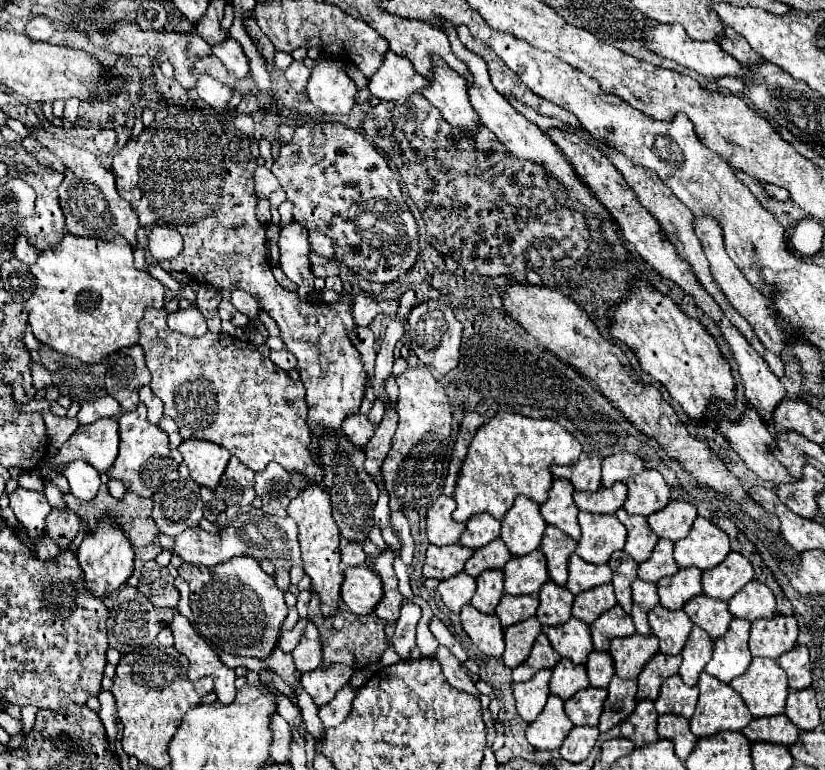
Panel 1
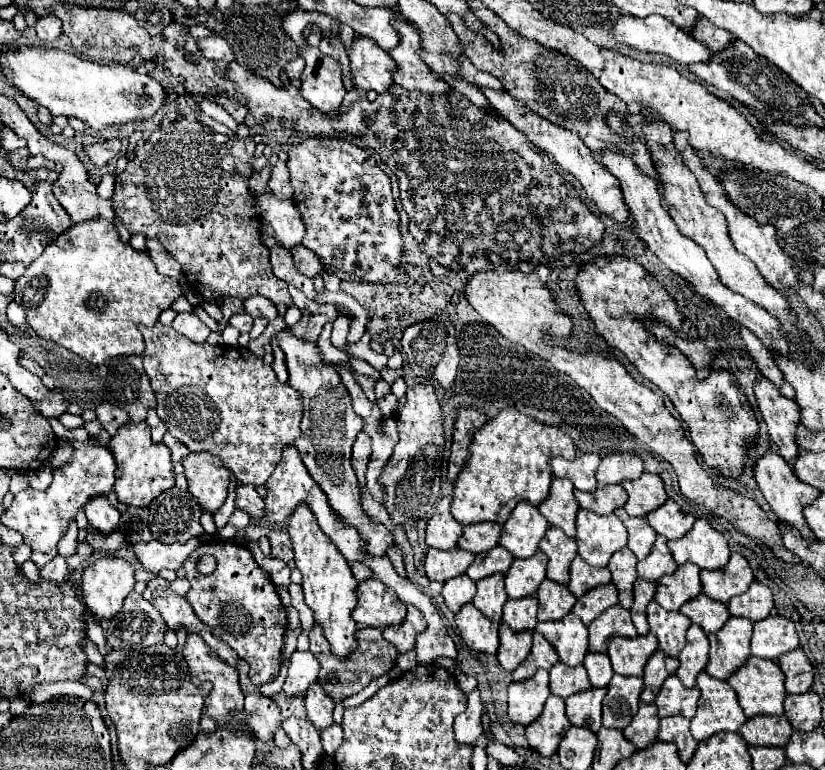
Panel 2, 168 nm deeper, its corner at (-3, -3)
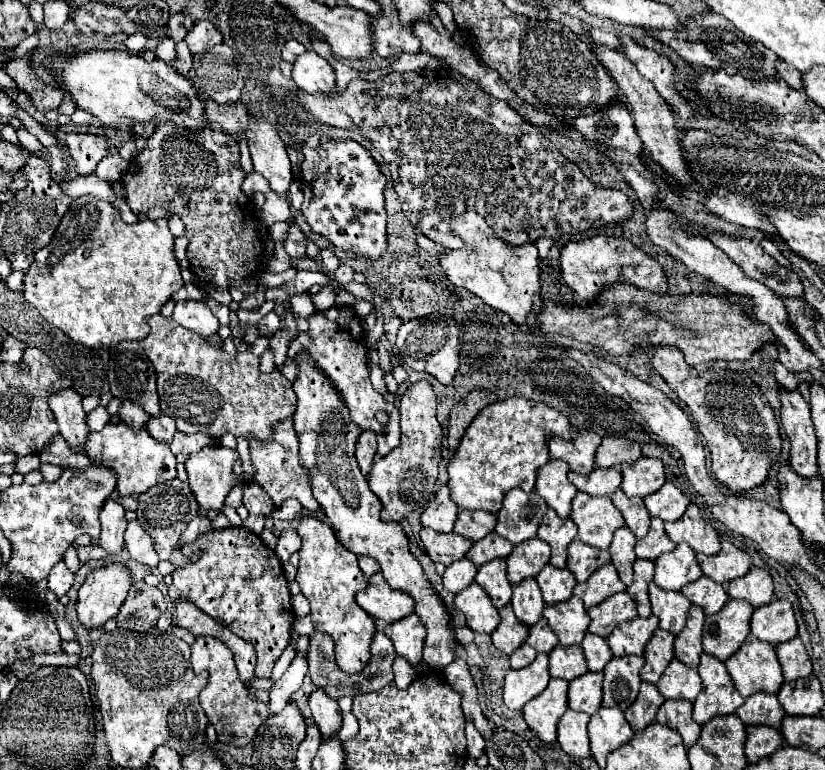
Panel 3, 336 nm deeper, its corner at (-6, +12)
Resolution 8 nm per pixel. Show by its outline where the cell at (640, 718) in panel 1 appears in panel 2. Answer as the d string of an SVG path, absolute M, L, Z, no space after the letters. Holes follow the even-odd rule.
M639 703L639 711L629 723L629 727L623 729L623 735L637 747L643 749L649 743L657 739L659 731L659 715L657 715L657 705L655 703Z

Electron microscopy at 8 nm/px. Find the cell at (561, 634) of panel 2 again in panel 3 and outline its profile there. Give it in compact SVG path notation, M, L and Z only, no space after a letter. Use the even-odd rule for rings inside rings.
M578 596L544 608L544 618L558 636L562 646L580 644L590 626L590 616Z

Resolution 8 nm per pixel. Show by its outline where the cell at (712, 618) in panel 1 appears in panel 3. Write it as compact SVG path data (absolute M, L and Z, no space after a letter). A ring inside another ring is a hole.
M702 576L696 582L686 584L680 590L692 604L700 606L704 610L704 614L716 614L724 608L724 604L730 600L730 596L726 596L726 590L722 588L722 584Z

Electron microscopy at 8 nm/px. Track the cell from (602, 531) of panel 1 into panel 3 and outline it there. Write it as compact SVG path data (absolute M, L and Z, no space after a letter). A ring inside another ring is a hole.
M584 492L576 494L570 518L578 526L578 540L600 550L608 550L612 542L612 532L624 526L622 512L618 512L608 496L594 498Z

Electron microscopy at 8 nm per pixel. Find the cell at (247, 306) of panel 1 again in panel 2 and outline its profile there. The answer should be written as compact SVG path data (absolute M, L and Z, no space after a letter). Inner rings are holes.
M253 295L253 299L245 301L245 311L253 317L265 317L265 319L275 319L277 317L275 303L269 301L269 299L263 299L259 295Z

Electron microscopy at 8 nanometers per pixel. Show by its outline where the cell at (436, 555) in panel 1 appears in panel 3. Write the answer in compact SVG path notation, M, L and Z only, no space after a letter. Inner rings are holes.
M422 528L420 532L420 540L426 548L426 554L434 560L434 562L442 562L442 564L452 564L454 560L460 560L466 556L466 552L470 550L472 542L458 536L456 532L450 534L440 534L434 532L430 528Z

